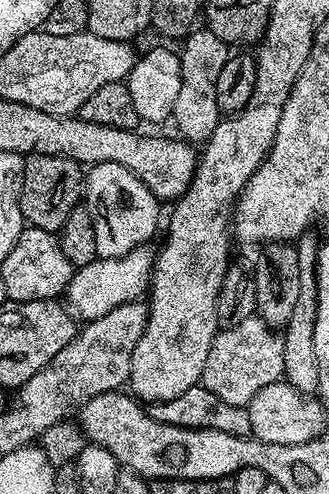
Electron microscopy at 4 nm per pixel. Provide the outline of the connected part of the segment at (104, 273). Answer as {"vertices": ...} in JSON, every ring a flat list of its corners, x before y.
{"vertices":[[148,245,136,247,117,259,96,258,90,265,75,268,66,292,68,310,77,320,91,321,106,317,106,313,110,313,110,309,118,309,118,305,137,302,152,282,154,251,150,248]]}

